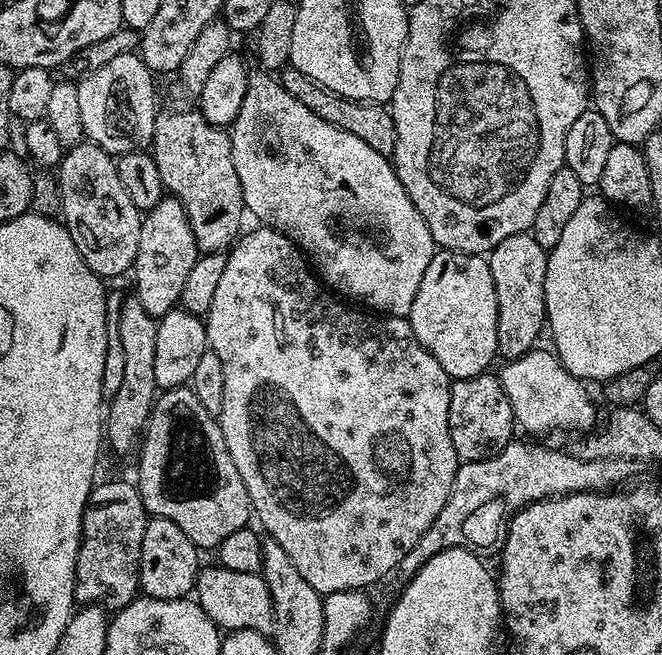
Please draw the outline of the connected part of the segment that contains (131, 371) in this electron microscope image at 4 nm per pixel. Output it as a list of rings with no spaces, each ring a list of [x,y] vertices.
[[[135,298],[125,299],[120,305],[119,314],[116,325],[118,338],[122,338],[122,355],[126,367],[118,386],[118,394],[111,396],[106,404],[106,444],[116,452],[130,447],[132,443],[135,445],[141,439],[158,395],[154,382],[154,353],[158,343],[157,317],[146,314],[146,310],[142,310],[142,302]]]

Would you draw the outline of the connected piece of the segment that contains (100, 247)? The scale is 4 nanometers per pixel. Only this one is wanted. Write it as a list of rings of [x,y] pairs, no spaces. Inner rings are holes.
[[[81,142],[63,153],[55,173],[56,183],[60,186],[60,211],[62,223],[74,238],[74,246],[78,246],[78,254],[102,278],[120,276],[123,272],[131,273],[138,254],[138,238],[140,237],[140,209],[130,202],[122,181],[118,178],[116,161],[112,153],[102,150],[94,143]]]

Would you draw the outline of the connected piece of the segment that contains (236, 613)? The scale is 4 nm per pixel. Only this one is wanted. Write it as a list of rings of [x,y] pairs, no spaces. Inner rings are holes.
[[[219,566],[201,567],[200,575],[196,577],[194,599],[221,630],[234,632],[254,630],[271,637],[274,626],[274,606],[270,598],[270,590],[260,572],[241,574],[238,570],[226,570]]]

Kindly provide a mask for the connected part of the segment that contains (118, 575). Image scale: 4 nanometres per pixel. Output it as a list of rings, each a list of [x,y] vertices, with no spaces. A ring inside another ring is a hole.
[[[112,480],[93,487],[84,508],[76,563],[76,598],[81,605],[99,604],[108,610],[119,610],[137,599],[142,534],[146,534],[149,519],[135,483]]]

